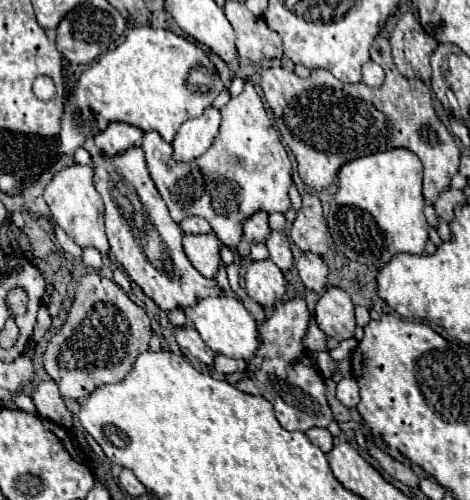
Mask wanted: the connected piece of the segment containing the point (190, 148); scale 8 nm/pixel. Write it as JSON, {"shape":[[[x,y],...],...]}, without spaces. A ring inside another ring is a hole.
{"shape":[[[213,105],[207,107],[205,113],[195,117],[193,121],[185,121],[177,137],[173,139],[175,149],[173,157],[177,157],[177,161],[193,161],[195,157],[203,155],[217,137],[219,125],[221,125],[221,111]]]}

